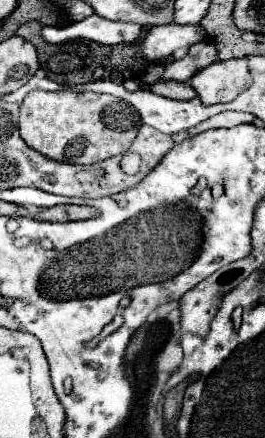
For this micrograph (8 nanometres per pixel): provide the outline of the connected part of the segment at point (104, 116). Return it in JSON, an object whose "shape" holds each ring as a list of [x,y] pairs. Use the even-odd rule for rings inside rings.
{"shape":[[[32,90],[20,106],[20,136],[36,152],[70,164],[94,164],[124,154],[142,126],[140,114],[128,102],[94,92]]]}

